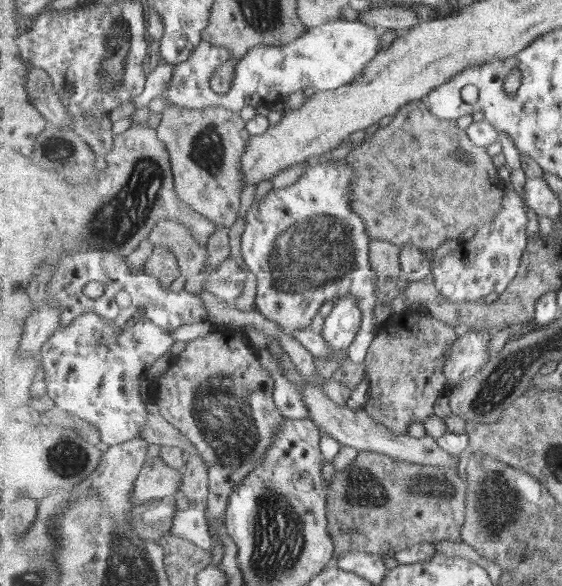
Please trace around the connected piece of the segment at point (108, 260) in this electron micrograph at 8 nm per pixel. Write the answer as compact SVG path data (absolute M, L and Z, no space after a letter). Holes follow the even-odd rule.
M83 248L77 254L71 254L61 260L57 276L51 280L47 304L61 308L60 326L71 326L76 318L85 312L97 312L103 318L151 318L157 326L168 332L187 326L208 322L209 310L198 295L188 290L173 292L169 288L161 288L158 279L145 274L142 268L131 268L127 265L126 256L115 256L103 248ZM93 282L103 282L105 289L101 296L93 299L83 294L83 288Z

